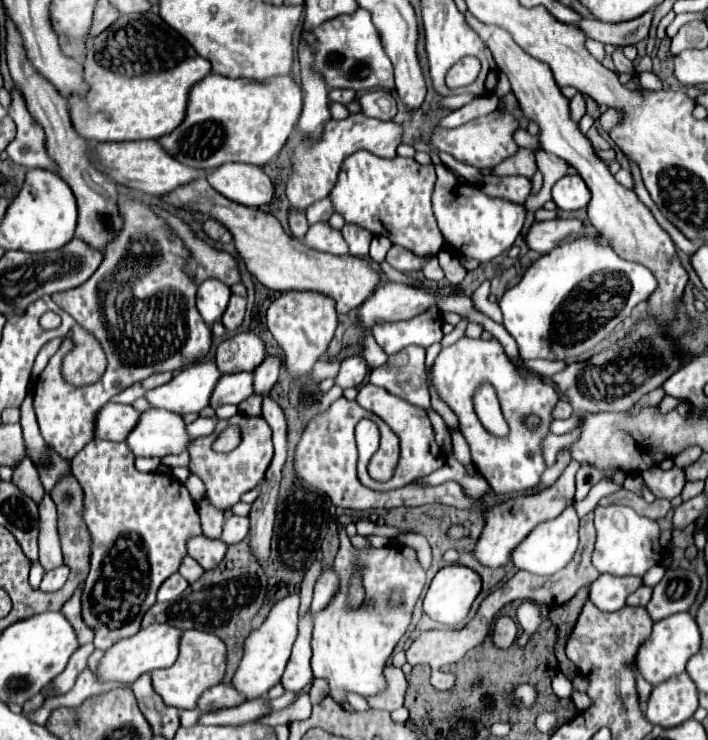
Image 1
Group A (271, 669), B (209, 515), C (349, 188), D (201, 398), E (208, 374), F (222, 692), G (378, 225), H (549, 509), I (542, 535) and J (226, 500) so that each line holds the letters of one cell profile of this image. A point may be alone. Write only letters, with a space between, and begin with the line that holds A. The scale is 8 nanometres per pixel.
A
B
C G
D E
F
H
I
J

